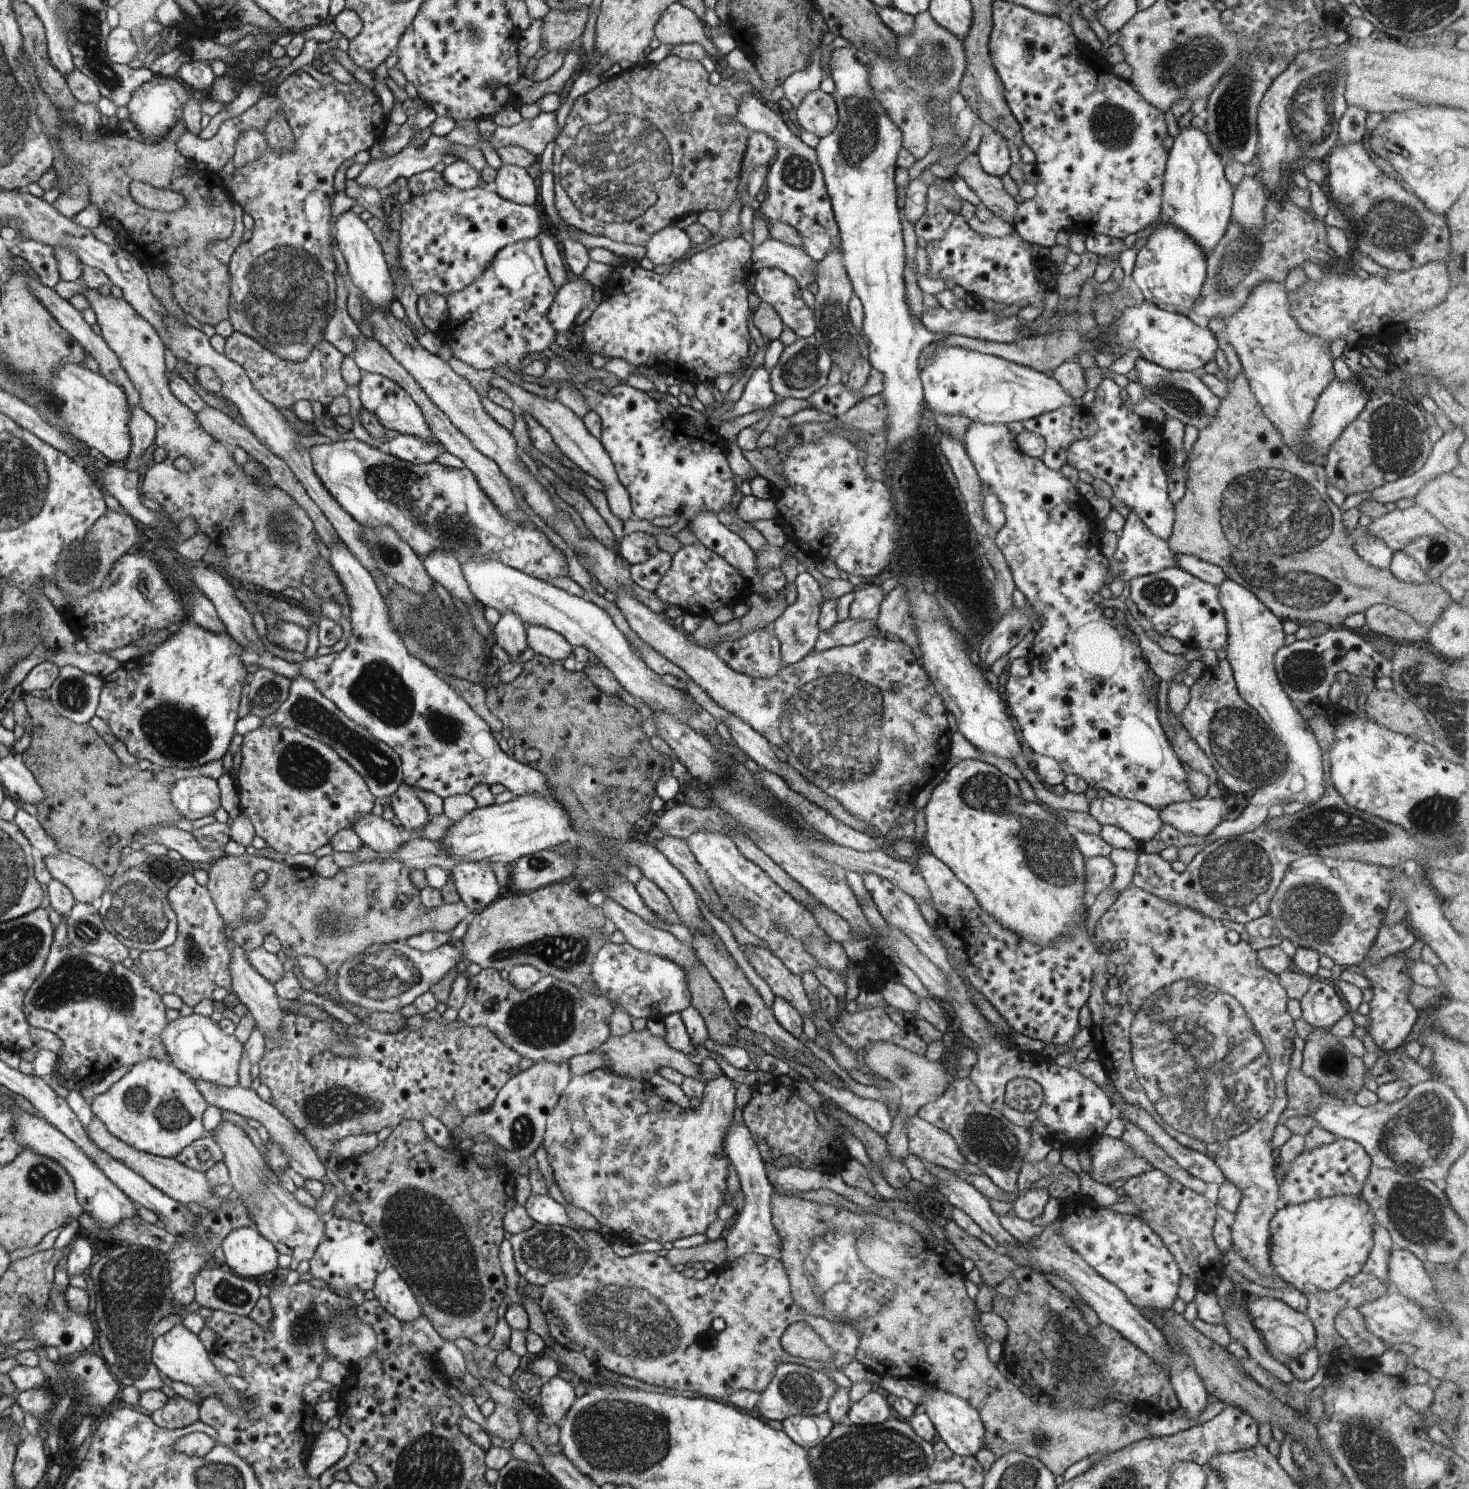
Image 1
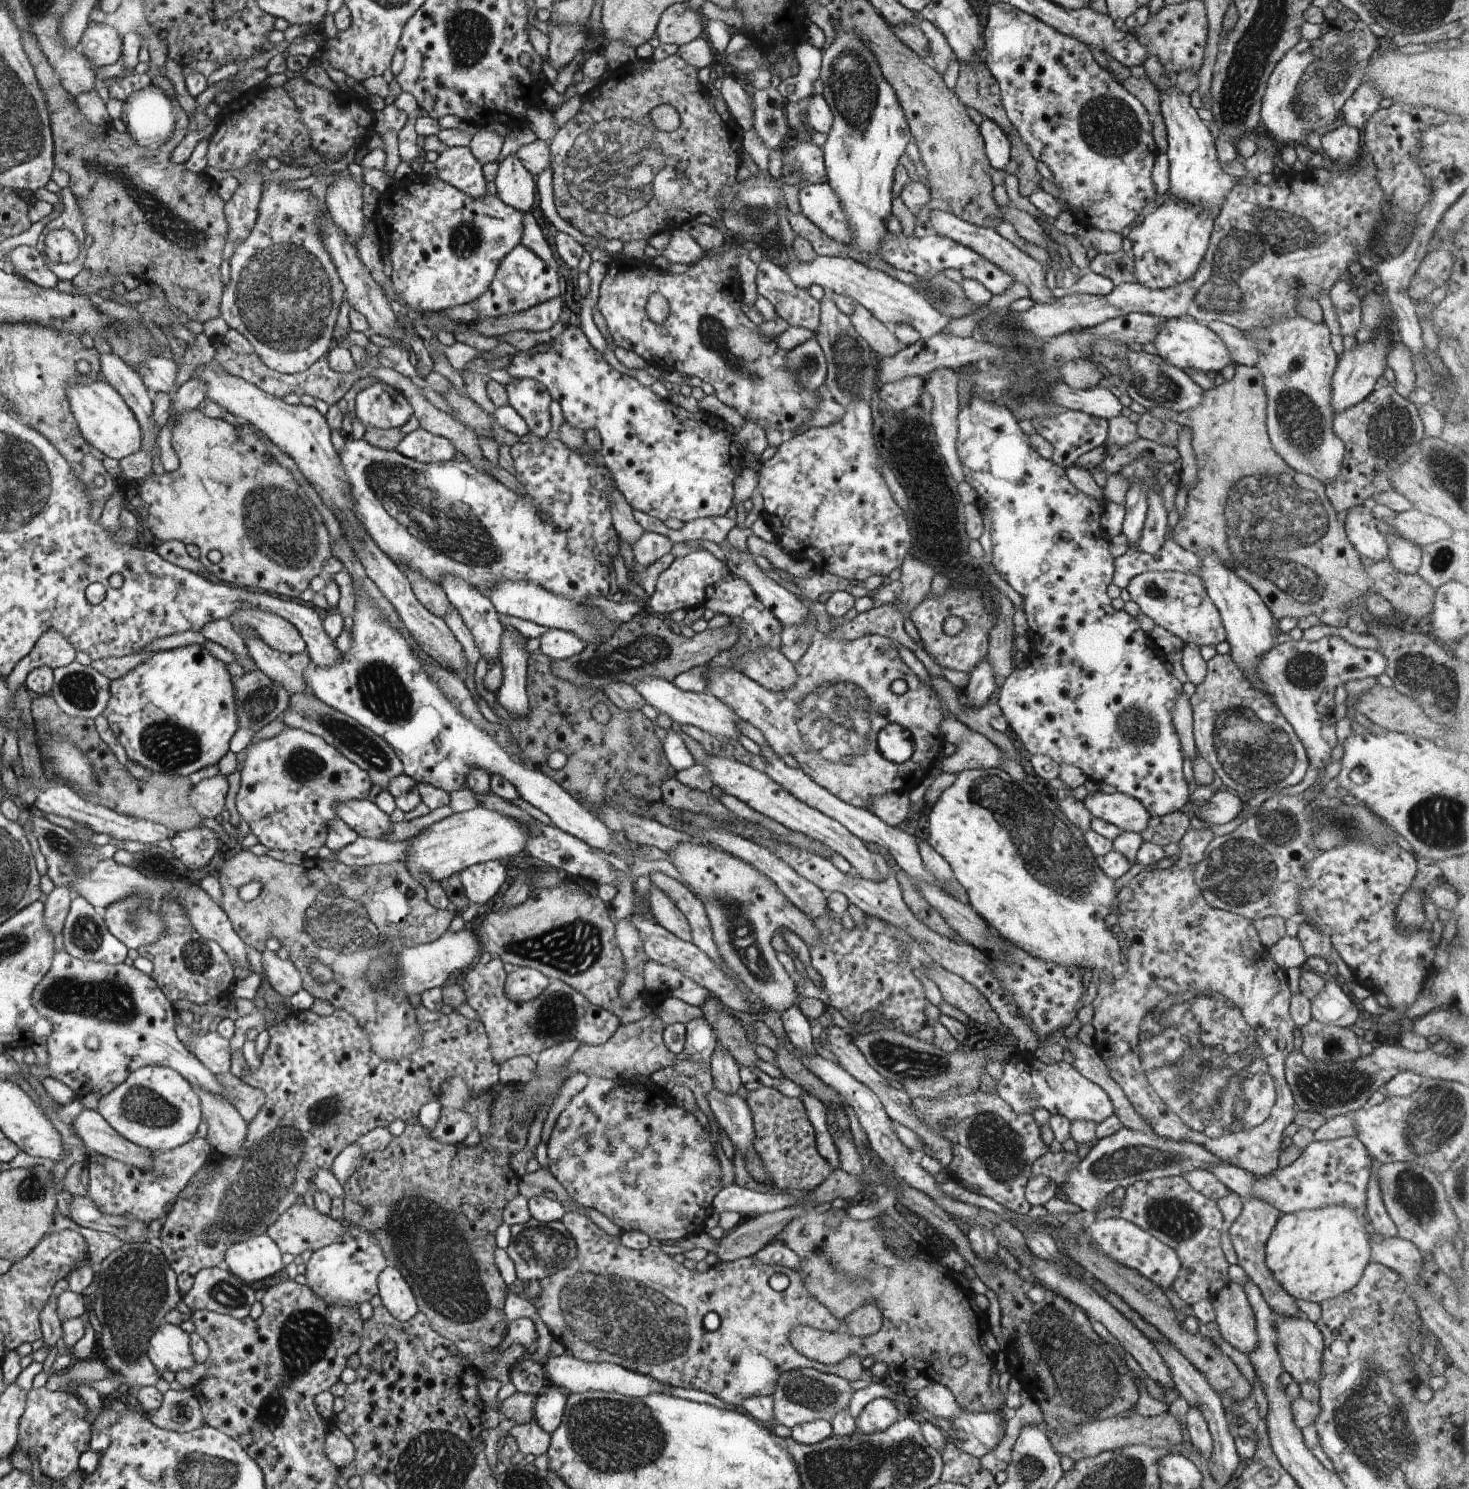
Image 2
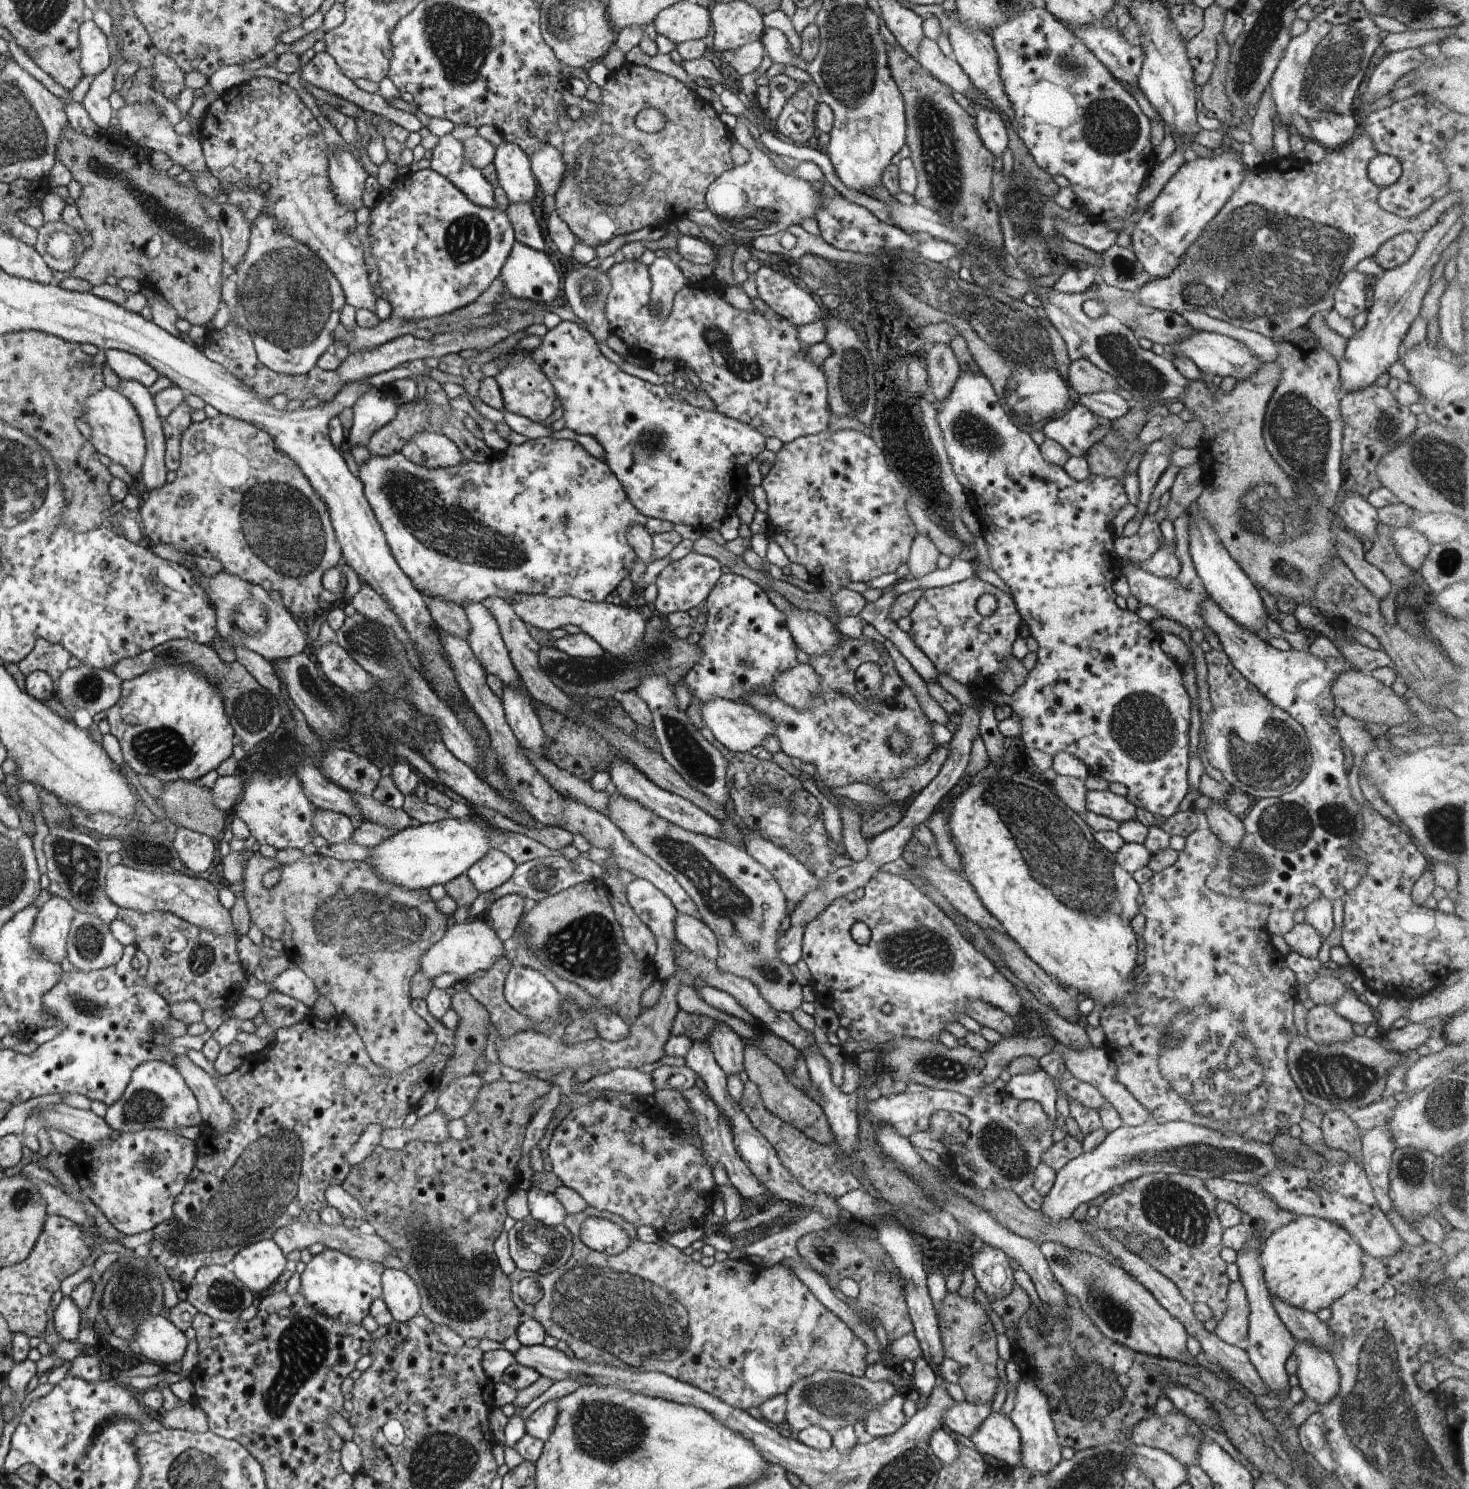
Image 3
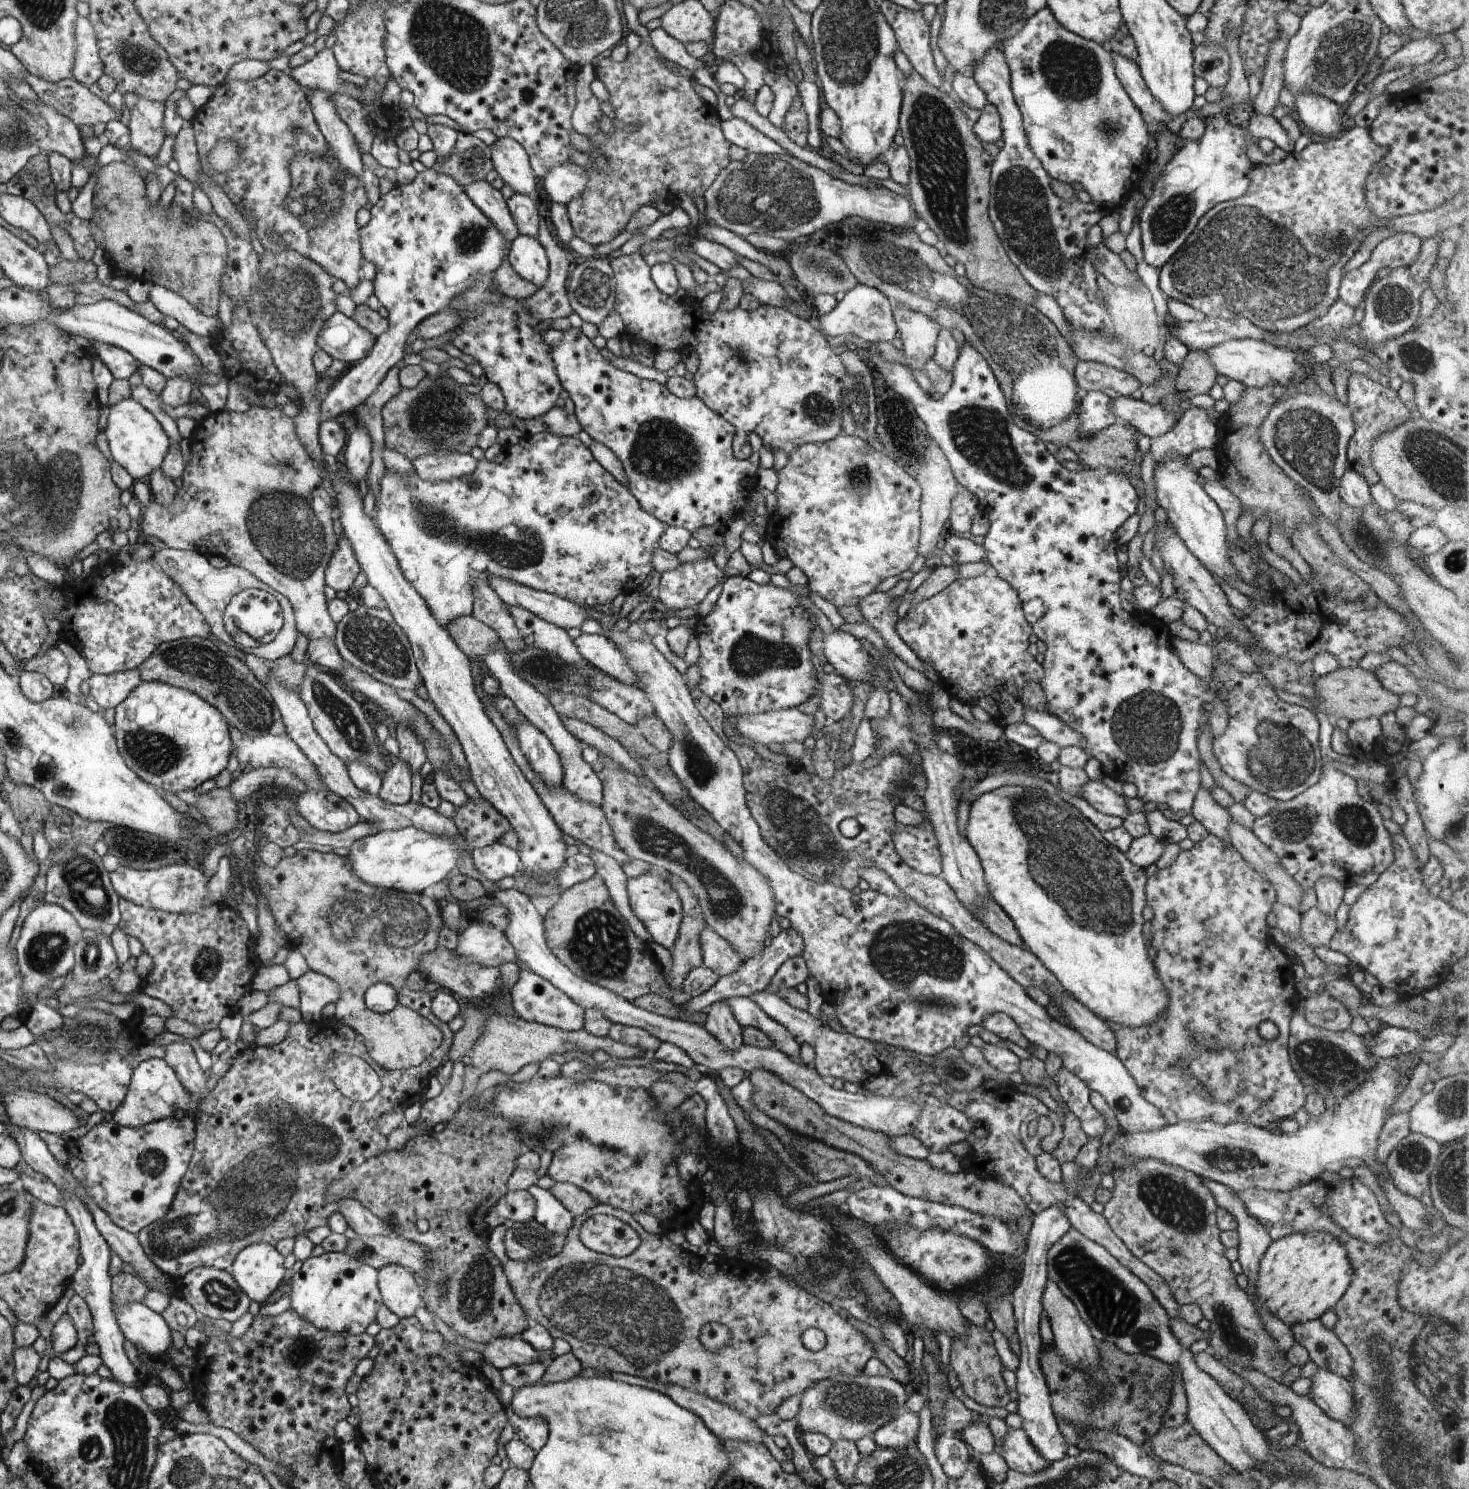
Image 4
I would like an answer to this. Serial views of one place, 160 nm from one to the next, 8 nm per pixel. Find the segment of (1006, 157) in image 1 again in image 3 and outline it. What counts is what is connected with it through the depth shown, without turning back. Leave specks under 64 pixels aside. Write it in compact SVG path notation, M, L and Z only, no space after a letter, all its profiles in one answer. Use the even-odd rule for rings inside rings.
M983 107L975 117L976 130L984 146L997 157L1002 158L1002 153L1009 143L1005 120L996 110Z

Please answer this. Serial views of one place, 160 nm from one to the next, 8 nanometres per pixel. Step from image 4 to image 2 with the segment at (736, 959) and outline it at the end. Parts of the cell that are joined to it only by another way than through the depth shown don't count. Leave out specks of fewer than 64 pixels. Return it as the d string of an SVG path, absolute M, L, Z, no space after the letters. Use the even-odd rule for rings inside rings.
M651 886L649 897L655 922L683 941L691 942L691 926L684 913L657 887Z

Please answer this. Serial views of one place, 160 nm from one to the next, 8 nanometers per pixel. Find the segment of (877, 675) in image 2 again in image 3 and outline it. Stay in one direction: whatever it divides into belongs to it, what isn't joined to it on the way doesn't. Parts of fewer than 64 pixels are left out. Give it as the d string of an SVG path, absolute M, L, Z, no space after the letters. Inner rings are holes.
M848 638L848 640L842 640L839 644L839 647L832 652L832 654L823 655L822 657L817 657L816 655L811 655L808 664L812 665L815 668L815 671L820 675L822 688L818 688L816 694L817 700L813 703L813 706L808 711L798 711L789 705L786 705L784 701L778 699L776 696L772 697L772 695L751 695L746 704L750 704L753 706L753 709L759 710L761 713L767 714L774 722L775 722L775 732L774 736L778 737L782 751L790 755L791 757L798 757L803 762L811 762L816 764L816 768L818 770L817 777L820 776L820 780L824 781L824 784L829 788L832 787L843 787L849 785L850 783L863 783L864 780L868 780L868 782L877 782L880 784L881 780L886 778L898 778L907 768L912 768L915 766L922 766L928 760L930 754L932 754L936 748L938 748L937 741L932 737L932 726L931 720L924 714L924 711L921 709L919 705L918 699L916 698L913 690L902 680L902 677L899 675L897 668L894 666L893 658L888 654L880 654L878 650L870 642L867 642L866 638L852 639ZM864 663L876 663L880 667L882 671L882 684L880 692L873 698L865 700L862 696L857 692L856 688L856 676L855 672L857 668ZM900 731L902 734L905 734L909 738L909 747L905 753L898 754L896 751L893 751L889 748L889 744L887 741L889 740L888 736L890 736L890 732Z

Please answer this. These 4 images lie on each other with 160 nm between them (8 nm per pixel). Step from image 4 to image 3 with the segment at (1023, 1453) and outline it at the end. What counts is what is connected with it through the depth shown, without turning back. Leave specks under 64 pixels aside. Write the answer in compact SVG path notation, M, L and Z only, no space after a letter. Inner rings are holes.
M990 1413L970 1438L982 1455L990 1455L1008 1468L1021 1464L1021 1434L1009 1415Z

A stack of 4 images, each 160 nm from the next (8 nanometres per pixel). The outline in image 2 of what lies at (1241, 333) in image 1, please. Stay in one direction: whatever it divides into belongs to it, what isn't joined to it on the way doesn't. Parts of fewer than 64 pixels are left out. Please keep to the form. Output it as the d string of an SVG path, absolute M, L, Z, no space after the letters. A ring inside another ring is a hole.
M1296 315L1289 319L1284 319L1284 322L1272 323L1269 327L1259 327L1246 331L1245 335L1250 337L1258 346L1260 351L1260 360L1255 364L1263 376L1264 390L1267 396L1267 433L1273 443L1274 450L1295 470L1299 473L1306 473L1317 481L1320 481L1324 486L1330 484L1340 472L1342 459L1344 458L1345 444L1342 439L1335 433L1333 429L1333 406L1331 405L1332 398L1332 379L1335 368L1337 367L1337 356L1332 342L1330 341L1330 330L1325 322L1313 323L1310 316Z

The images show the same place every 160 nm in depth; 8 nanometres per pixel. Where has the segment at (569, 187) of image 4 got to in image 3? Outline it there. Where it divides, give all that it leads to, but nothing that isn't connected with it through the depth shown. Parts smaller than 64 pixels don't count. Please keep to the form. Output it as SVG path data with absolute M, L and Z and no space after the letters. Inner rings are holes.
M548 145L532 155L531 163L542 192L554 196L561 187L565 174L568 174L568 162L564 154Z

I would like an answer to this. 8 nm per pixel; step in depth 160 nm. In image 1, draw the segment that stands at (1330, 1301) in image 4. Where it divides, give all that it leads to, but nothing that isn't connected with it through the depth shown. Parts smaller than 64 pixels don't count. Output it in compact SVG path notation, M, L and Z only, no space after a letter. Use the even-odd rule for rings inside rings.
M1336 1195L1308 1201L1299 1205L1280 1204L1277 1213L1272 1217L1270 1223L1269 1255L1271 1263L1275 1268L1275 1273L1288 1282L1288 1284L1294 1286L1295 1289L1298 1289L1306 1295L1337 1289L1344 1281L1351 1279L1363 1270L1364 1263L1367 1261L1368 1255L1373 1247L1373 1232L1376 1222L1378 1222L1378 1220L1376 1220L1375 1214L1372 1212L1368 1202L1366 1202L1361 1195Z

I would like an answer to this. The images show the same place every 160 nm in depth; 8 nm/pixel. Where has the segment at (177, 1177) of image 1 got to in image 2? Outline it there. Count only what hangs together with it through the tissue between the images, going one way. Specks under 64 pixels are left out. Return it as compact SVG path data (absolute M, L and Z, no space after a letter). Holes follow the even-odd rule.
M84 1108L80 1110L72 1124L74 1133L82 1138L90 1151L141 1169L151 1169L152 1152L120 1136L98 1111Z

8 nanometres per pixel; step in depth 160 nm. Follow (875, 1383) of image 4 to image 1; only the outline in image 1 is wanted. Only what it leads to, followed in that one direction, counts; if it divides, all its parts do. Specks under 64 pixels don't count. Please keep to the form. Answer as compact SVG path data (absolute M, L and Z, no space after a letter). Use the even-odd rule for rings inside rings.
M784 1363L777 1366L774 1378L760 1393L758 1412L764 1420L784 1422L796 1415L816 1416L827 1412L829 1401L836 1393L837 1384L824 1371L817 1371L796 1363Z

